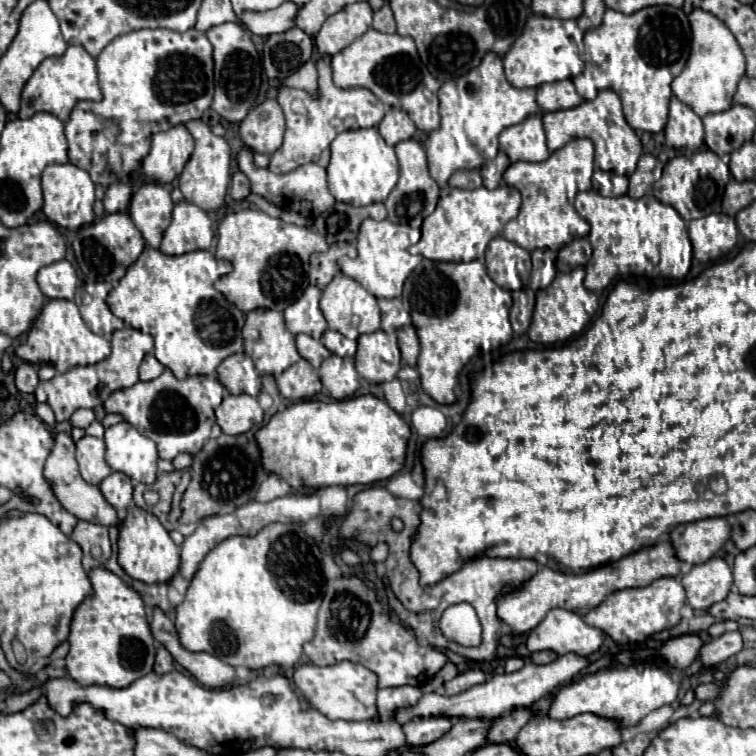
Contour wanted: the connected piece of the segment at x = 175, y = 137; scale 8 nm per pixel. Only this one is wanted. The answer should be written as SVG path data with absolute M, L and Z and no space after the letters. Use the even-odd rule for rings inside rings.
M174 126L168 132L152 134L150 144L152 148L142 164L142 172L162 184L168 184L180 176L194 148L194 140L186 126Z

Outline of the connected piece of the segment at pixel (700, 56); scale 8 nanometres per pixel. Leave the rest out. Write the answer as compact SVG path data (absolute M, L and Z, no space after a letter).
M694 8L688 16L692 26L692 48L686 68L672 82L672 92L678 100L684 100L698 116L710 112L724 112L732 106L732 96L746 70L746 60L742 48L738 46L734 34L710 12Z

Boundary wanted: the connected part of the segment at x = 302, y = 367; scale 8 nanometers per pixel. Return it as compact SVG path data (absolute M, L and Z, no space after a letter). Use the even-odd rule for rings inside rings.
M302 358L300 362L292 364L292 368L284 370L276 378L278 390L288 400L306 400L320 392L322 384L318 378L318 372Z

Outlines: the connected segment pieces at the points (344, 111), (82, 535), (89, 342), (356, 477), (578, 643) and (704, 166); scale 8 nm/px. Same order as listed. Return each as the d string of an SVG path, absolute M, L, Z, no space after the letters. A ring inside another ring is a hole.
M328 56L320 58L316 62L316 68L318 68L320 98L314 100L304 90L296 90L296 88L282 88L276 98L286 116L286 134L284 134L284 144L270 156L270 164L268 164L270 172L290 172L302 164L314 162L340 132L352 128L378 126L378 122L384 118L388 110L366 88L348 88L348 90L336 88L332 82L332 66Z
M80 520L70 536L84 552L84 570L104 566L110 558L112 546L108 540L108 528L102 524Z
M48 300L32 326L28 340L20 344L14 354L30 364L52 364L58 372L66 372L72 366L96 364L110 356L110 342L84 324L78 306L72 300Z
M358 396L334 402L306 400L292 404L286 410L276 412L268 424L258 428L254 438L260 448L262 468L268 474L280 476L294 490L300 490L300 488L322 488L332 484L340 486L374 484L390 478L404 466L410 426L384 400L376 396Z
M554 608L546 614L546 618L530 632L528 650L554 650L556 654L576 652L580 656L594 654L604 642L604 632L588 626L580 614Z
M700 150L694 156L676 156L672 158L662 172L662 178L654 184L652 194L662 204L672 206L686 222L696 220L700 216L708 216L712 212L720 212L720 202L724 196L724 188L730 182L728 164L720 160L712 150Z

